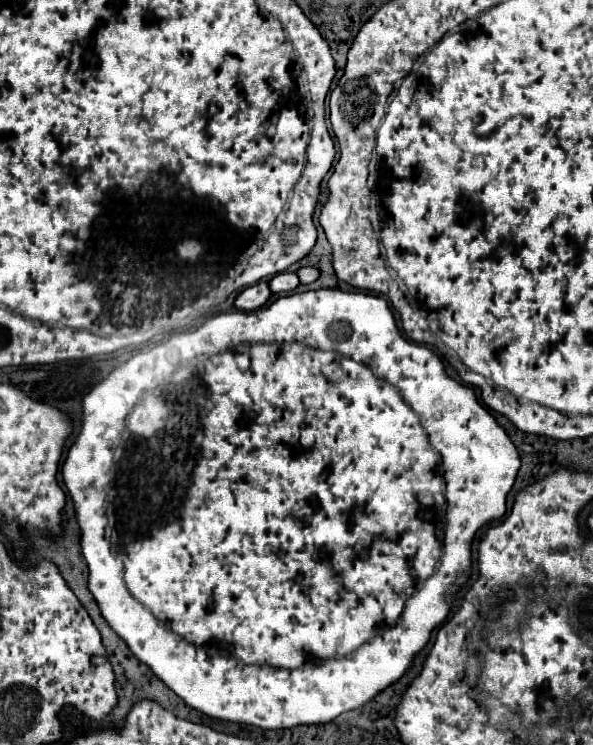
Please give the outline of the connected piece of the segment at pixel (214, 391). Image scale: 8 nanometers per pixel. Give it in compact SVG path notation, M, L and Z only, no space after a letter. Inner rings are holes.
M339 289L309 290L283 295L275 299L271 305L261 307L257 311L217 314L219 312L209 307L209 311L205 313L201 311L201 315L189 321L185 327L179 327L169 333L159 333L149 341L145 341L143 345L129 347L141 351L137 351L131 359L127 359L119 367L115 367L81 401L81 429L67 451L67 459L61 467L61 475L71 495L77 515L77 525L81 530L79 543L81 543L81 553L89 567L89 591L95 597L101 615L105 617L109 627L127 643L129 651L141 663L145 663L189 707L215 719L247 723L261 729L289 729L305 723L329 723L345 711L363 707L385 687L399 681L411 669L415 657L429 643L433 629L447 619L453 607L455 593L459 593L459 589L471 577L471 543L475 533L483 525L501 519L507 511L505 501L519 471L519 453L511 443L511 439L507 437L505 429L477 401L475 391L467 385L461 385L459 381L453 381L453 377L447 375L441 359L429 347L415 345L413 341L407 341L399 333L399 329L395 327L392 310L382 296L347 293ZM259 341L299 341L299 343L269 345ZM319 349L333 349L345 357L351 357L353 361L339 359L333 351L319 351ZM431 445L439 451L443 461L447 499L443 497L439 455ZM111 473L115 473L115 493L117 493L113 501L115 529L113 523L109 523L107 519L107 501L105 501ZM445 513L447 513L447 525L445 525L443 553L441 553ZM415 585L417 587L423 585L423 587L411 597ZM139 603L143 603L165 627L175 631L179 637L175 637L175 633L171 633L169 629L163 629L163 625L159 625L159 621L155 621L155 617L151 617L151 613L147 613L147 609L143 609L143 605ZM383 621L385 625L389 627L393 625L393 627L391 629L377 627Z

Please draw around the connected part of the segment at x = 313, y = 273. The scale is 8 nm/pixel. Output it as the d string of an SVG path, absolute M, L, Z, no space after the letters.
M303 267L303 269L297 271L297 275L299 275L301 283L309 285L309 283L313 283L313 281L319 279L319 269L317 267Z

